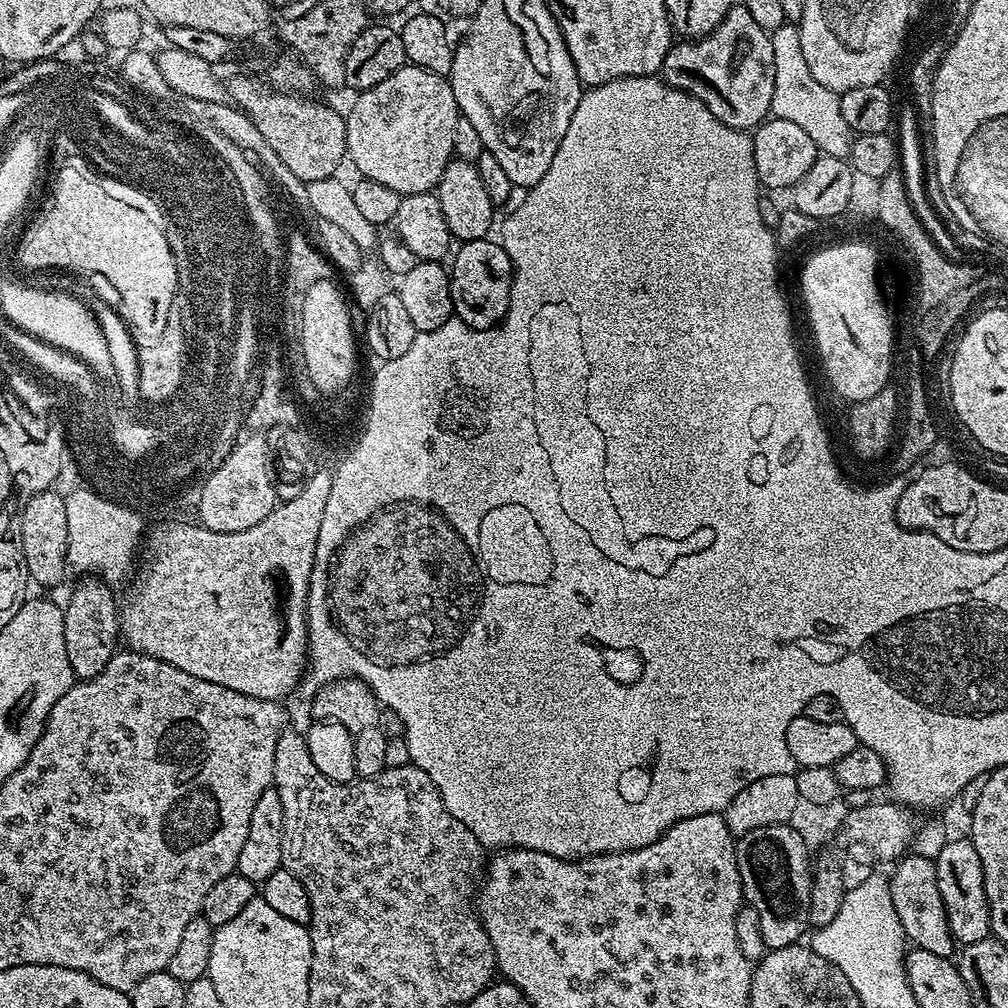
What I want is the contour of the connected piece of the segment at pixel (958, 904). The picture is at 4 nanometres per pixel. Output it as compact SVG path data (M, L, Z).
M949 839L934 859L938 894L942 894L942 906L946 906L946 918L950 924L953 941L963 946L970 942L982 942L989 939L992 923L982 874L982 858L978 858L978 850L974 850L971 839Z

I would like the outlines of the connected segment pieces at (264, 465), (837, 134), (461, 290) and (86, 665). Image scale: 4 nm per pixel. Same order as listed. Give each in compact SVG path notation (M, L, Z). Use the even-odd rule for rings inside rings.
M263 435L257 440L235 444L229 456L203 477L198 492L200 501L196 504L200 510L199 523L219 532L237 532L258 526L258 522L262 522L262 518L266 518L266 514L270 514L277 506L277 483L274 453Z
M786 22L770 35L771 46L774 48L775 66L771 115L775 119L797 123L813 139L817 151L823 155L845 159L849 155L852 141L851 128L846 126L839 95L826 89L826 86L819 85L810 73L810 68L802 53L799 27Z
M495 239L463 241L450 260L450 290L455 319L466 322L466 326L471 328L495 328L508 312L508 303L512 297L512 270L512 260L506 254L504 245Z
M84 578L72 592L64 609L64 633L66 634L66 656L70 658L73 677L77 681L90 680L106 670L106 662L114 658L122 640L118 600L113 585L96 578Z

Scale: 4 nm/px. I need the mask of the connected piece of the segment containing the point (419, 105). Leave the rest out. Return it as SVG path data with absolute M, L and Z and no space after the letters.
M405 66L355 98L352 109L346 112L346 156L360 171L359 175L365 180L382 182L382 186L390 186L390 190L398 190L401 196L433 191L446 166L454 159L454 126L458 126L461 116L447 79L430 70Z

